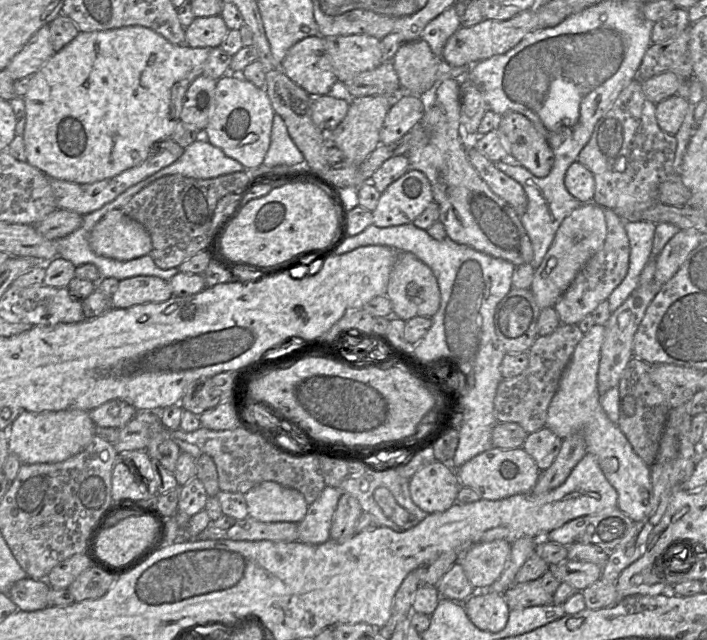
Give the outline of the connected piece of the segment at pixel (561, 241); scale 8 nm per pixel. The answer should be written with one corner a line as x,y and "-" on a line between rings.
594,202
584,203
560,224
541,264
534,270
530,290
540,309
554,307
586,262
603,246
607,234
604,211

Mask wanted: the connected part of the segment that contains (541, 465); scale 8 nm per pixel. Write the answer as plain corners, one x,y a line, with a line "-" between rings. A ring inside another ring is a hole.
546,427
528,434
522,445
541,472
547,470
552,465
561,446
562,439

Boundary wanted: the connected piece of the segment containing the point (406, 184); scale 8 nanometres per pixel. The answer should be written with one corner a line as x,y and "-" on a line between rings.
410,168
381,193
376,208
372,211
373,224
380,228
412,223
433,202
431,184
424,173

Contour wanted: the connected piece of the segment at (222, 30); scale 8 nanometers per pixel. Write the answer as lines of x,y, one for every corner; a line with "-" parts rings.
220,15
195,17
185,29
185,44
191,48
219,47
228,32

